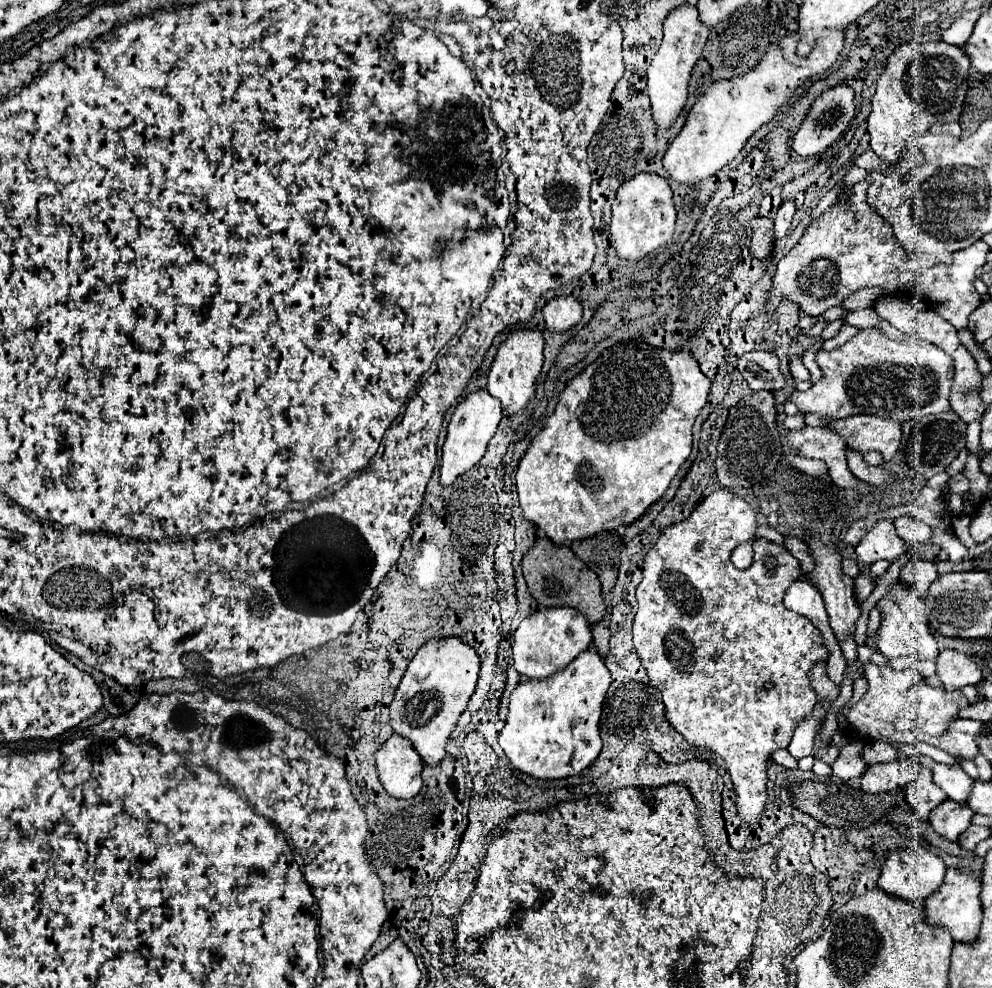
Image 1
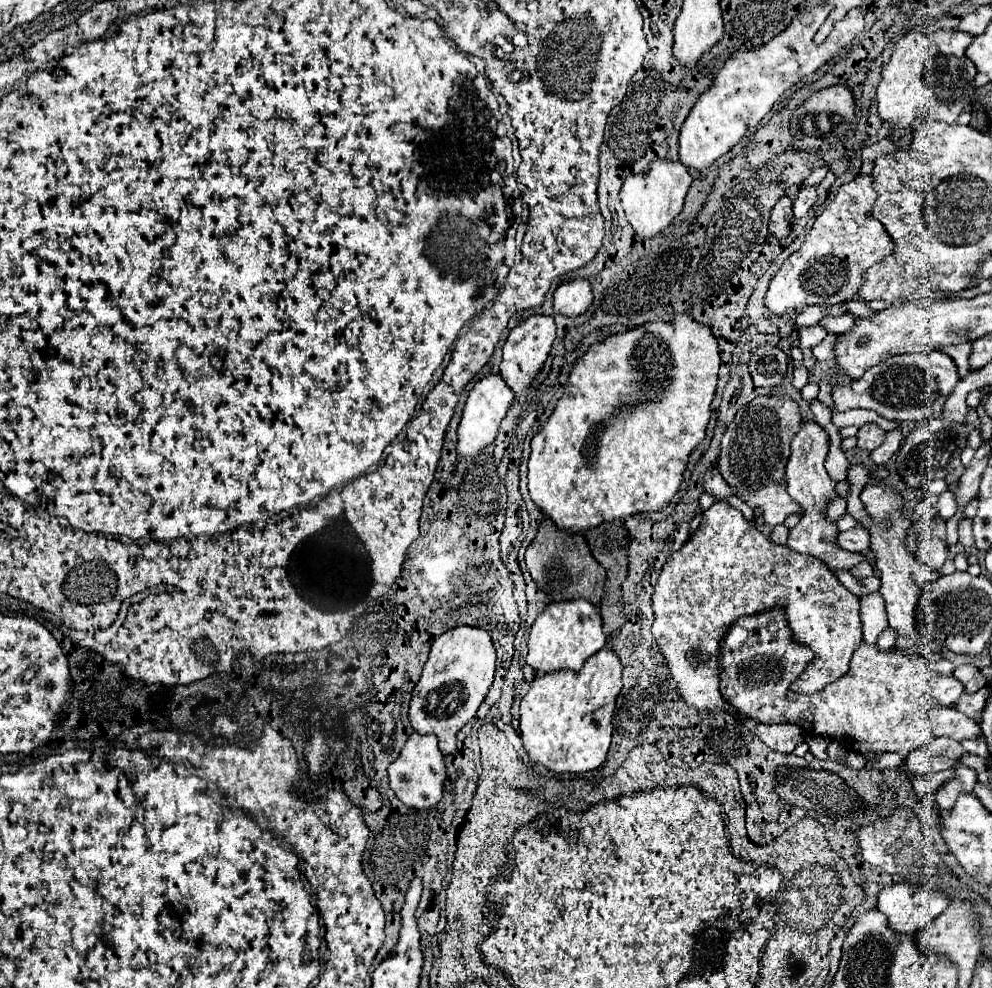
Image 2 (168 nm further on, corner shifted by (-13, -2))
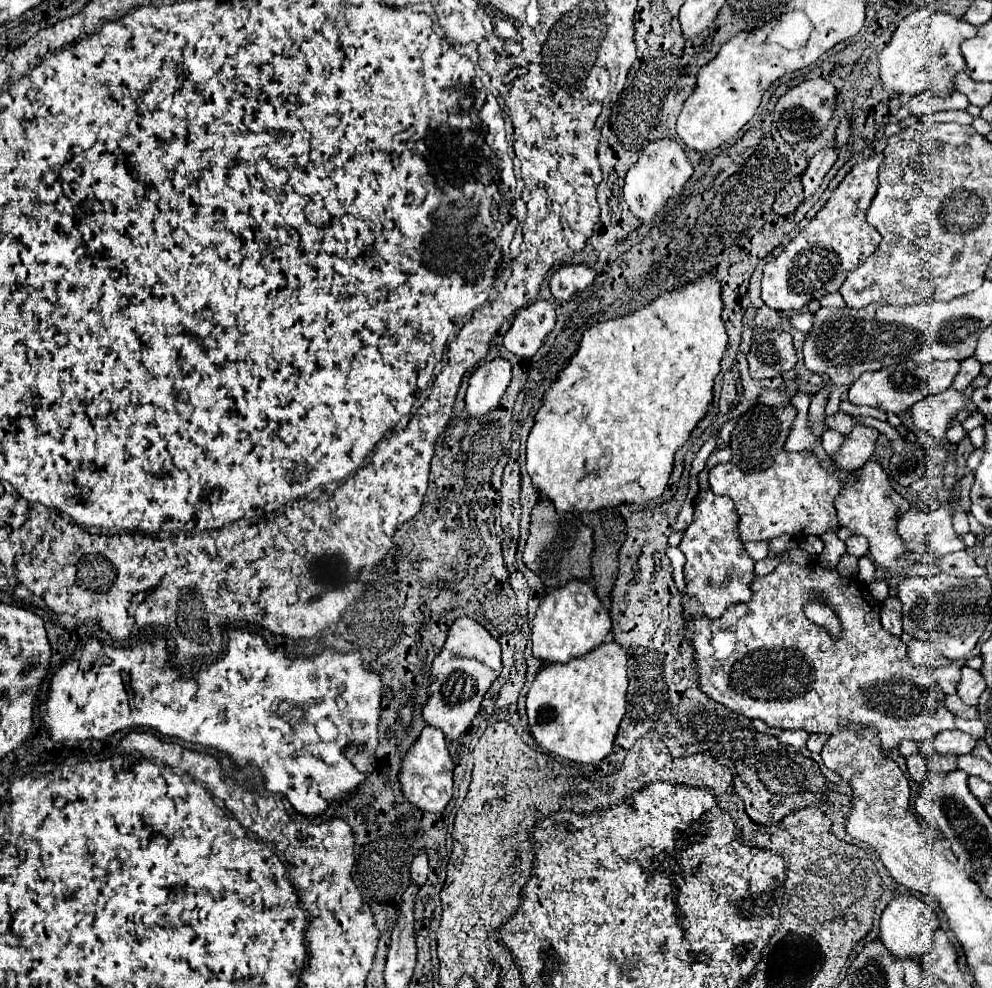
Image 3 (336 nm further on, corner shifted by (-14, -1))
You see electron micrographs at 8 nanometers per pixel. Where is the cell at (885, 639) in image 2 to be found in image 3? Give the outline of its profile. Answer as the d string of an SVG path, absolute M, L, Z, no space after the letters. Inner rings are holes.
M890 597L884 601L882 605L882 613L880 613L880 623L884 627L884 631L888 631L890 635L902 635L902 609L900 609L900 601L898 597Z

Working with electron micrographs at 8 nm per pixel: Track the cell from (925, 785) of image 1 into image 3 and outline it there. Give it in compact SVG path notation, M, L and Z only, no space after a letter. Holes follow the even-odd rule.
M924 755L906 757L906 765L908 765L910 777L912 777L918 785L924 785L926 775L928 775L928 761L926 761L926 757L924 757Z

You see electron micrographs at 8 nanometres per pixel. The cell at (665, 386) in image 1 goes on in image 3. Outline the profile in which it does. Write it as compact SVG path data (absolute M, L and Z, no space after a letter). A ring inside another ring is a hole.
M704 277L696 283L688 283L684 287L678 287L670 293L662 293L658 299L654 299L650 305L645 305L642 309L635 311L628 317L618 317L612 321L598 323L596 327L590 327L576 351L576 355L570 359L570 363L560 371L558 379L550 385L544 397L544 405L536 415L536 423L528 435L528 449L526 449L526 469L528 475L538 489L538 493L544 499L550 499L556 507L558 513L586 513L586 511L598 511L604 507L620 507L624 503L648 503L658 499L664 489L668 487L672 469L674 469L674 455L676 451L688 441L690 433L702 421L708 413L708 405L712 401L712 385L714 379L720 371L720 361L726 351L728 335L724 331L722 319L722 299L720 299L720 285L712 277Z

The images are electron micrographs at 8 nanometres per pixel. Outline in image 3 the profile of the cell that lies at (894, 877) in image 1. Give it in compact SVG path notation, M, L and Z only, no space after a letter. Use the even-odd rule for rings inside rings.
M898 895L882 911L880 939L890 949L890 953L898 957L912 957L912 959L924 957L932 949L936 929L938 929L936 913L922 899L914 895Z

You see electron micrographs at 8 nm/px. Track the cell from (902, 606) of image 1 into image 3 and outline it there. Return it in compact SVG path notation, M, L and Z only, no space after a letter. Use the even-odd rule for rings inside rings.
M874 459L864 463L864 467L860 469L860 481L856 485L852 485L850 489L842 491L836 501L840 527L846 527L852 533L868 539L870 555L872 555L874 563L884 567L884 571L886 571L884 579L894 589L898 589L898 583L902 579L906 579L906 571L910 567L920 565L918 561L906 559L906 553L910 553L910 549L906 547L906 543L902 541L902 537L896 531L896 525L898 525L902 513L908 513L908 509L910 509L910 503L892 489L888 475L882 471L878 461L874 461Z

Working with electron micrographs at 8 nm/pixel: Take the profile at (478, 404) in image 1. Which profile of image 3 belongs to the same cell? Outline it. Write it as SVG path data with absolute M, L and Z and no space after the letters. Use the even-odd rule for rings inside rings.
M494 359L478 367L466 389L466 411L482 419L486 413L500 405L500 399L510 385L510 363L506 359Z

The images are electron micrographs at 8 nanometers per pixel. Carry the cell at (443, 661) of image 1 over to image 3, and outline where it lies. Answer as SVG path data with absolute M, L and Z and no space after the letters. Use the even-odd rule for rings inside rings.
M470 617L456 619L448 631L448 639L442 651L432 661L430 697L422 709L424 721L440 729L446 735L446 741L454 741L472 723L484 699L484 693L494 683L500 671L502 671L502 661L500 661L498 641L474 619Z

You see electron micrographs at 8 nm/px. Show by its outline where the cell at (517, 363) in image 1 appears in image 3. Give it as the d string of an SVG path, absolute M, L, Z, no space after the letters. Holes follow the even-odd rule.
M536 301L516 315L510 331L504 335L504 347L518 359L532 359L552 333L554 325L554 305L550 301Z

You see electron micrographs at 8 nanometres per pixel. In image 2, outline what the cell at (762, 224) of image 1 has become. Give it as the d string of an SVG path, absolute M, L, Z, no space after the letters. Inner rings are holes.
M783 196L771 210L769 232L777 238L785 238L791 232L791 220L793 220L793 200L789 196Z

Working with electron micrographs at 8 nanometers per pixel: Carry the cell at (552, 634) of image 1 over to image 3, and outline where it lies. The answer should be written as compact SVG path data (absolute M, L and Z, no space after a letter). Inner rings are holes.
M572 581L548 593L532 621L532 655L544 663L568 663L604 643L612 621L606 607L586 581Z

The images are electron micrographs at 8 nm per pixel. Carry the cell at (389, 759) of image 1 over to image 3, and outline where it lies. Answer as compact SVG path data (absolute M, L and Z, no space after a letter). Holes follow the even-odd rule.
M424 727L416 743L402 757L398 783L402 787L406 801L410 801L414 807L430 813L440 813L452 799L452 771L454 771L454 763L446 747L444 733L434 727Z

